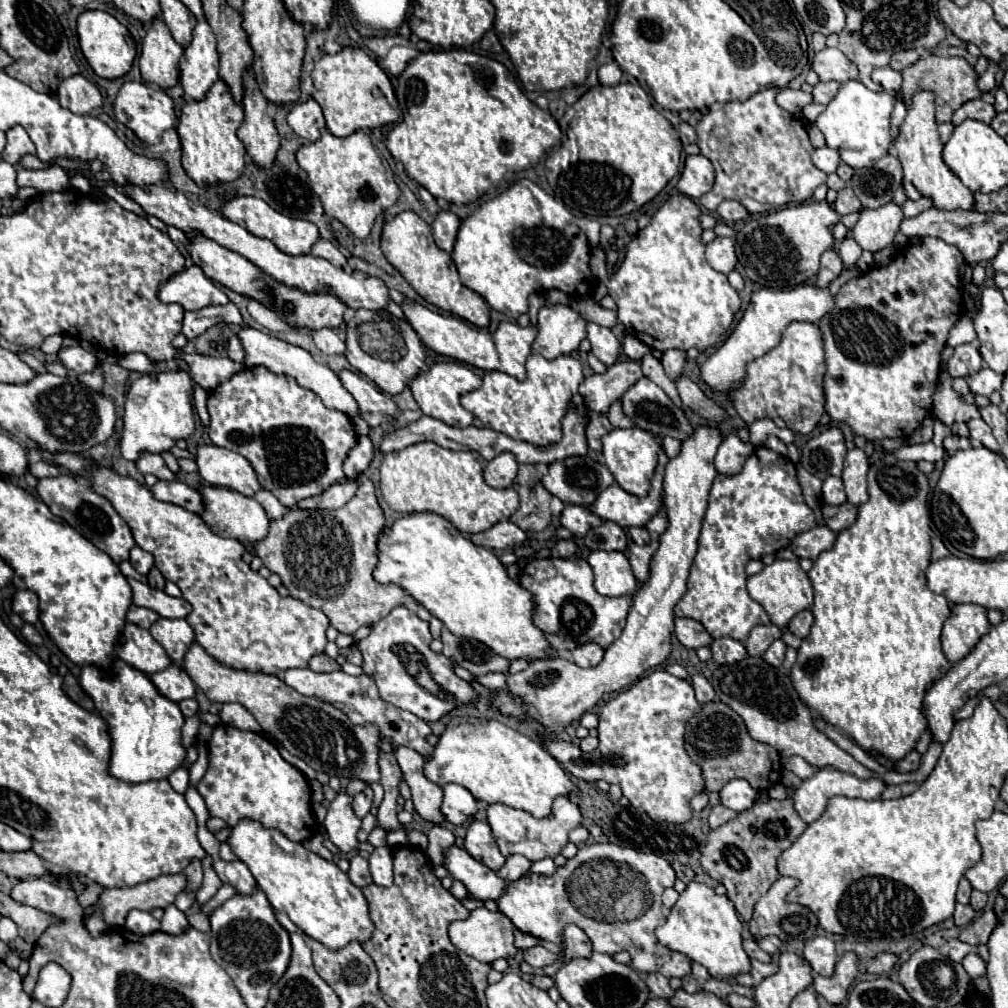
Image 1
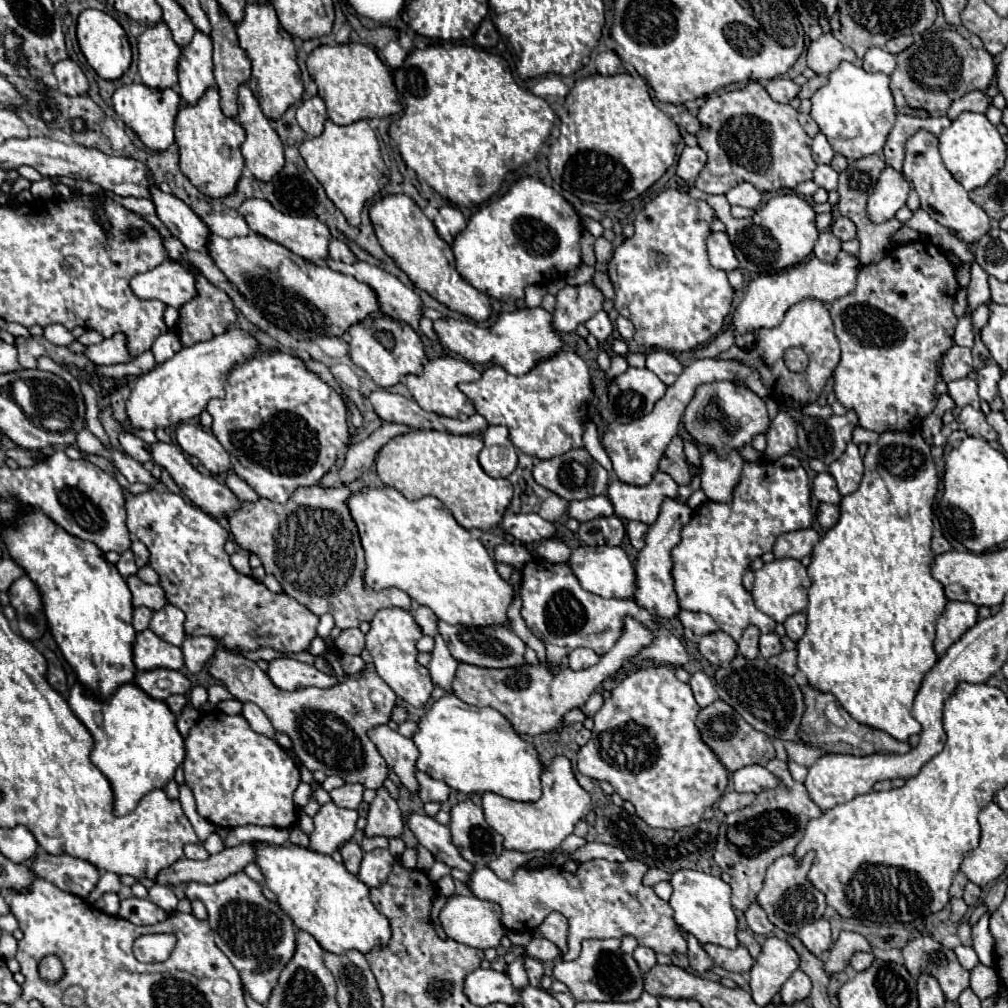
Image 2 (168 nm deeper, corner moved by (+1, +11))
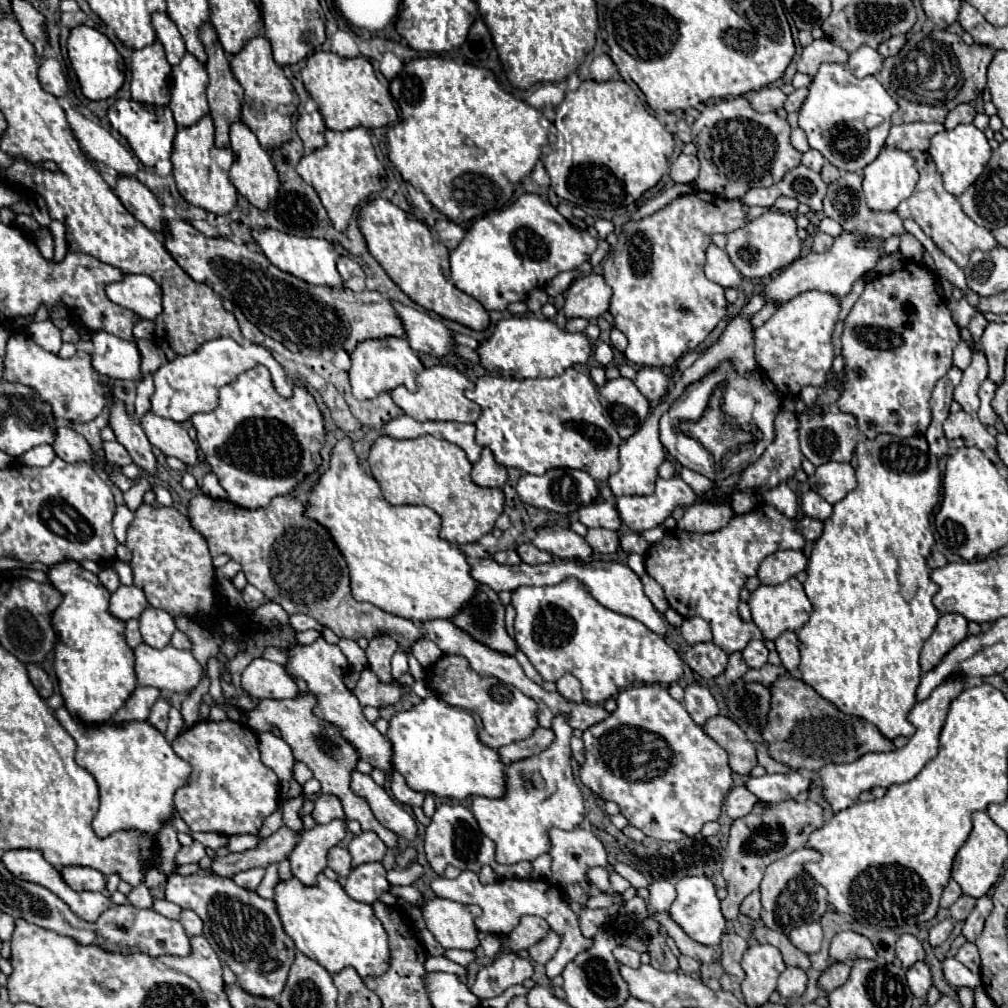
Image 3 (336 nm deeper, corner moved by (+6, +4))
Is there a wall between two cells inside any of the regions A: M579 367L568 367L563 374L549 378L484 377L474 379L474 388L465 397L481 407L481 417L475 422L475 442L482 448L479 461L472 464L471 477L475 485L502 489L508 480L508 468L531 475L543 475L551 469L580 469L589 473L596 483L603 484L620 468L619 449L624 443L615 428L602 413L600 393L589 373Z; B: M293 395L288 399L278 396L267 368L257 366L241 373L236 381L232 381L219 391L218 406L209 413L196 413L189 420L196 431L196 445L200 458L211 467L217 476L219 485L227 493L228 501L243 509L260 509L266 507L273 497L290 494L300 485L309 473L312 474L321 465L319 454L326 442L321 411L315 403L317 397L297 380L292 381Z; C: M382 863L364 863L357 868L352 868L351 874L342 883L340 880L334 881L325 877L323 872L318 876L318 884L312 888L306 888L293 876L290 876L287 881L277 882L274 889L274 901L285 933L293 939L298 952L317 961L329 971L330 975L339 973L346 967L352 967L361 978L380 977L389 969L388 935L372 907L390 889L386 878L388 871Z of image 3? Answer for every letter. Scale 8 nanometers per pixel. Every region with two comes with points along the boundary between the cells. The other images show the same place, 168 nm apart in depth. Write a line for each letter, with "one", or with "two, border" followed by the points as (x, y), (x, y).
A: two, border (482, 448), (487, 448), (492, 454), (493, 459), (498, 464), (502, 464), (507, 468)
B: one
C: two, border (341, 883), (342, 888), (352, 898), (371, 906)

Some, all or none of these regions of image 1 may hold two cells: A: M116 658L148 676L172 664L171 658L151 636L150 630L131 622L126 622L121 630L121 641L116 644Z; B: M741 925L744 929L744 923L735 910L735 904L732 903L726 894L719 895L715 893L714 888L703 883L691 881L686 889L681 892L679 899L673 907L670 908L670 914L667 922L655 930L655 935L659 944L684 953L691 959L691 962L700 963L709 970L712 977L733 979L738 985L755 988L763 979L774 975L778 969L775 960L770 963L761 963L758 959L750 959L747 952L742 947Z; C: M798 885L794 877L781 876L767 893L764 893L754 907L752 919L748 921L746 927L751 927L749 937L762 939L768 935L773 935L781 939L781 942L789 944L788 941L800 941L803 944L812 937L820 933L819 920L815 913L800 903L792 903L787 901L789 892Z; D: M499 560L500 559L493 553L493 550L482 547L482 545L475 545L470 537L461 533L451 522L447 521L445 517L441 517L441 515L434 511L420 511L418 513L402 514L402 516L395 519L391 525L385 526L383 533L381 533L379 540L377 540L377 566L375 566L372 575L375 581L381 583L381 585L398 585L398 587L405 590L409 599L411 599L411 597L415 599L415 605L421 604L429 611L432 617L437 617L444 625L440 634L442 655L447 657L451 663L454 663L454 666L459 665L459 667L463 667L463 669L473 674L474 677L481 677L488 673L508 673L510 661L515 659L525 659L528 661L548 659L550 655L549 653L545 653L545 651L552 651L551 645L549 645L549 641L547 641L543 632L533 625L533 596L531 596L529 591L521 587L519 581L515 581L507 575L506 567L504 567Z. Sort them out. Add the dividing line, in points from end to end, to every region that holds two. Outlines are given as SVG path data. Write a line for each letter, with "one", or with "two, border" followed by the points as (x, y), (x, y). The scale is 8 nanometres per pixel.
A: one
B: two, border (751, 959), (749, 961), (749, 970), (746, 973), (739, 972), (732, 978)
C: one
D: two, border (443, 626), (457, 635), (479, 640), (504, 656), (509, 662)

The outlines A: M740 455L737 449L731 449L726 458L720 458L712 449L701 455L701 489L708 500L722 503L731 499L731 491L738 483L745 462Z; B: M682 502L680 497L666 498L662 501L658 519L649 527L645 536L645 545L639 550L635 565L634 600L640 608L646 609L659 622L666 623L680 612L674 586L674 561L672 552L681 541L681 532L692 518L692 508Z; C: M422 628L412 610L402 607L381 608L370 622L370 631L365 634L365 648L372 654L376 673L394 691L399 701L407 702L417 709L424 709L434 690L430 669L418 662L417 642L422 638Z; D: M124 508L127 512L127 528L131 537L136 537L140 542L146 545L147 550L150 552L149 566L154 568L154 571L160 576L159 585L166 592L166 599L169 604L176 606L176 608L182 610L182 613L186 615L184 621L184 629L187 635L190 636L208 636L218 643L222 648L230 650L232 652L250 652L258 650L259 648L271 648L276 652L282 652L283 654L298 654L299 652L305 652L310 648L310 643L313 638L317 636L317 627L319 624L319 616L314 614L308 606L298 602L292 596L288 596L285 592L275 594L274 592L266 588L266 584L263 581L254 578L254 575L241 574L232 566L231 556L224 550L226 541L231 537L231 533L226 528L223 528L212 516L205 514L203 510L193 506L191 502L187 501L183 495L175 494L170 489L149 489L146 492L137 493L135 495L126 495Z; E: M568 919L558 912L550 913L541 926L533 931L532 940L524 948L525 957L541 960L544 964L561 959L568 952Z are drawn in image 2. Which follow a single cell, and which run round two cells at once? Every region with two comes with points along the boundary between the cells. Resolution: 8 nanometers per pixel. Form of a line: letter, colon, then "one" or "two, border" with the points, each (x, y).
A: one
B: one
C: one
D: one
E: two, border (533, 937), (546, 937), (558, 948), (561, 954)

